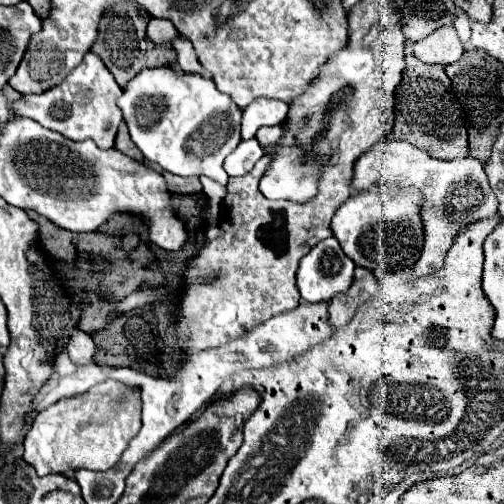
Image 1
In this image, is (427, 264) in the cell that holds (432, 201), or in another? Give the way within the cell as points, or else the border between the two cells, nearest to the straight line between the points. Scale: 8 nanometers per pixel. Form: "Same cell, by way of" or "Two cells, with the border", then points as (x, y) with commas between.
Same cell, by way of (427, 211), (429, 257)

